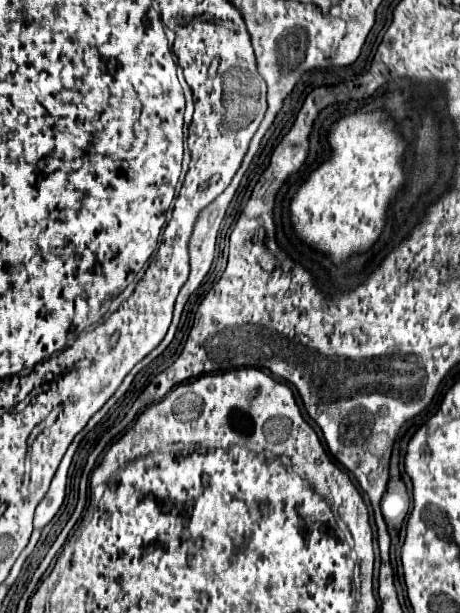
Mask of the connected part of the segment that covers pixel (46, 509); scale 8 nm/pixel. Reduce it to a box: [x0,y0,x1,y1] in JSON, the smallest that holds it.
[34,465,68,529]

